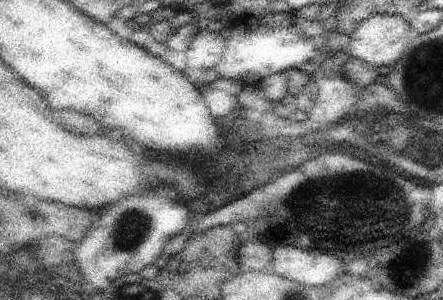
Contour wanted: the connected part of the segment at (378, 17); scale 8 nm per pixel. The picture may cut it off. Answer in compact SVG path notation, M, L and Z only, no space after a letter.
M375 14L356 27L349 52L366 64L390 66L404 56L412 37L410 23L400 15Z

